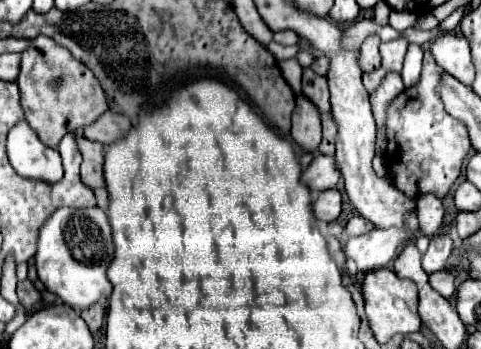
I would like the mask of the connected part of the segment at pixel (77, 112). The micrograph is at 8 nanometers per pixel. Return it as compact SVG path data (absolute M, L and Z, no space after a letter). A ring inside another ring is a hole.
M38 35L30 41L30 47L20 53L20 75L16 79L20 87L20 105L24 109L24 119L38 133L42 143L56 149L58 141L84 125L94 123L106 109L108 99L88 67L74 59L70 51L60 47L54 39Z

